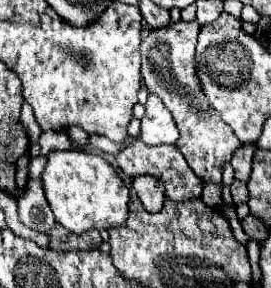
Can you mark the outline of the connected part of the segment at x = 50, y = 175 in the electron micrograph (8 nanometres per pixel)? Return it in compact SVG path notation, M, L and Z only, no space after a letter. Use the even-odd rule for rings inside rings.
M52 150L46 158L40 182L58 224L74 234L82 234L92 228L110 230L124 224L128 216L130 190L102 156L80 150Z

